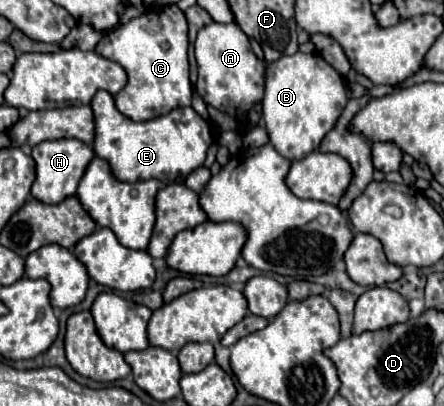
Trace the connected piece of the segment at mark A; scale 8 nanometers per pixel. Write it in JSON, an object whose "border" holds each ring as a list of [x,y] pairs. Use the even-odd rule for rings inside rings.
{"border":[[[211,23],[199,29],[195,41],[195,59],[199,67],[197,93],[207,105],[231,117],[243,117],[253,103],[261,101],[265,93],[265,63],[255,57],[249,37],[241,33],[237,23]]]}

